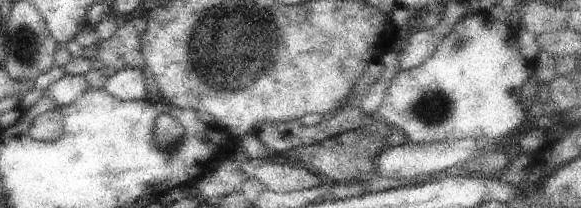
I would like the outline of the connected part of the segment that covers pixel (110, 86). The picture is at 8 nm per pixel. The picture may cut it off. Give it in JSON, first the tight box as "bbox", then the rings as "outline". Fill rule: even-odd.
{"bbox":[104,67,150,99],"outline":[[[131,67],[111,72],[104,88],[117,99],[145,99],[150,91],[150,87],[146,84],[146,74]]]}

